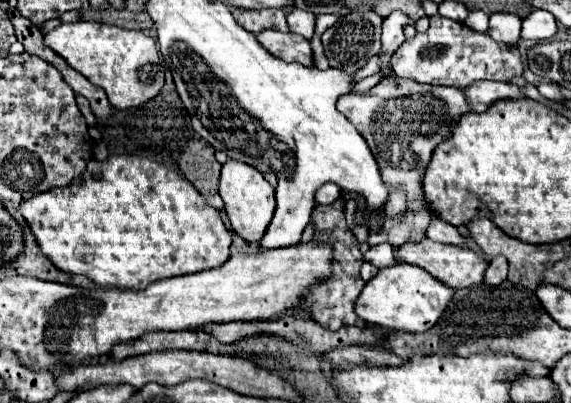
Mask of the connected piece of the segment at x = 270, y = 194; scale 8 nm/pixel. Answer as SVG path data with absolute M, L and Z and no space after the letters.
M228 160L226 164L222 164L220 196L224 200L226 214L234 232L246 242L260 242L270 224L270 218L274 216L274 188L264 180L264 176L244 162Z

